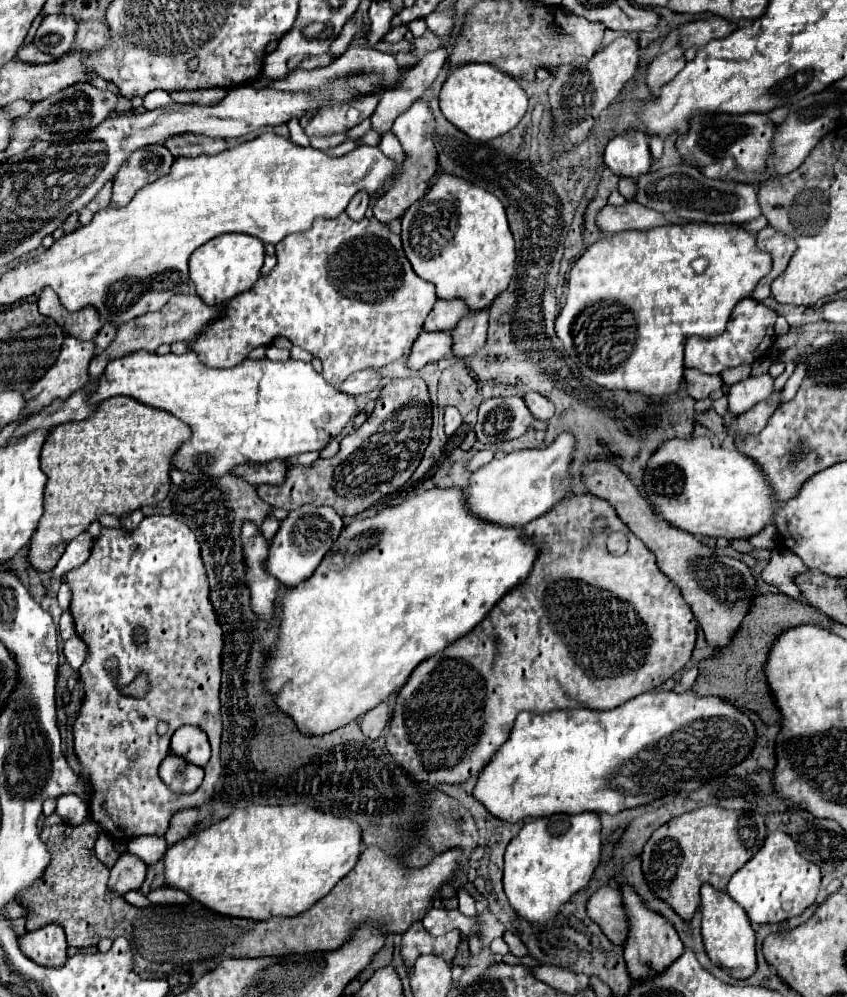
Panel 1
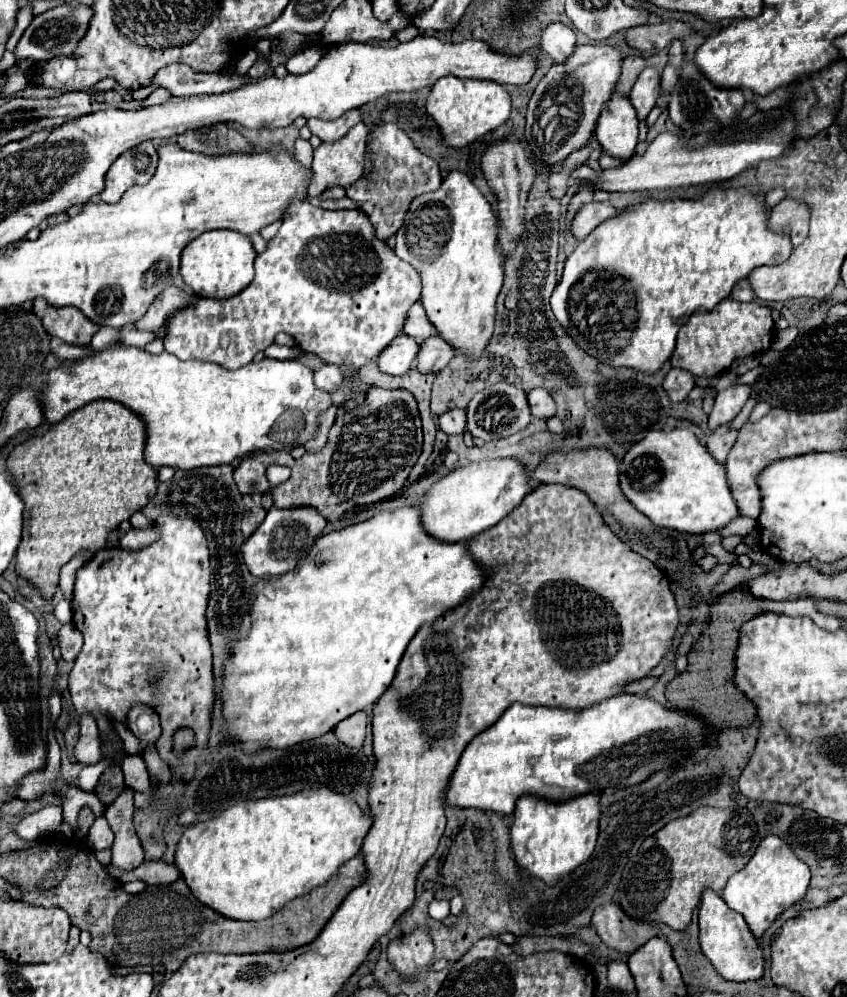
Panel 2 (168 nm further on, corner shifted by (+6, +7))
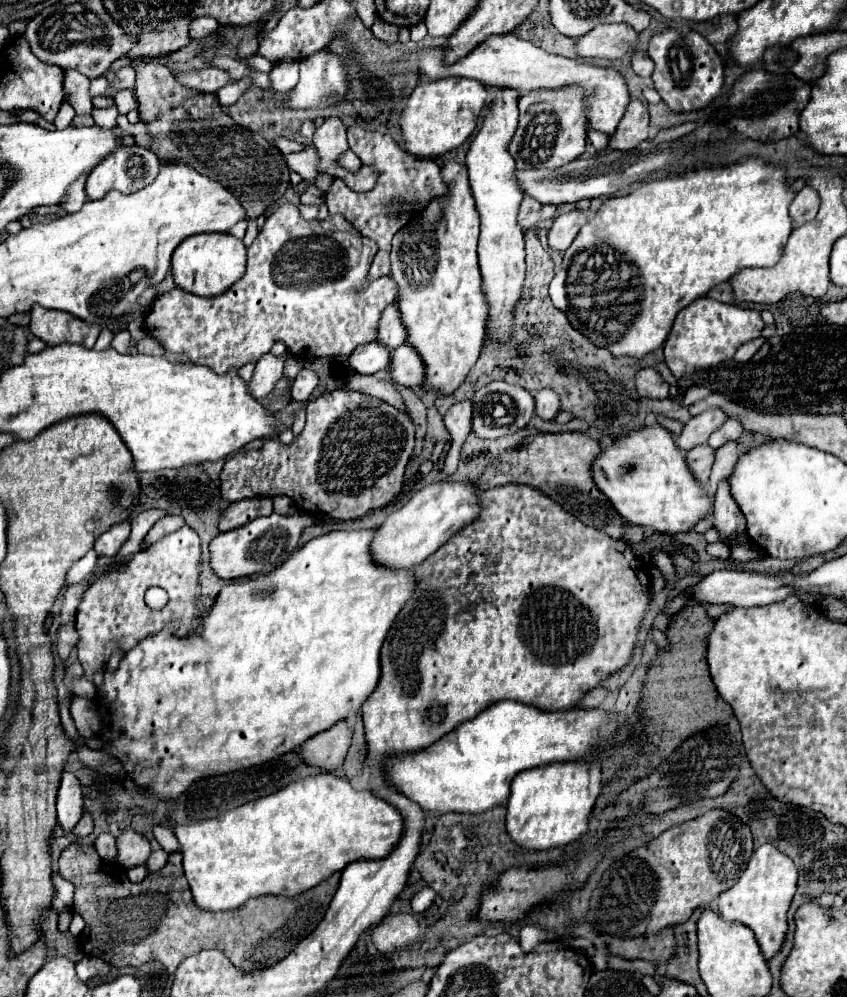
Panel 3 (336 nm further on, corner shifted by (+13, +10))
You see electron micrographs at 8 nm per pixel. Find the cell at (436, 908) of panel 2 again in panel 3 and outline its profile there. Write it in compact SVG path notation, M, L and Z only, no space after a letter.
M422 888L422 890L420 890L420 892L416 892L416 894L412 896L412 900L410 900L412 910L414 910L416 914L424 912L424 910L426 910L426 908L430 908L430 904L434 902L434 896L436 896L436 892L434 892L432 888Z

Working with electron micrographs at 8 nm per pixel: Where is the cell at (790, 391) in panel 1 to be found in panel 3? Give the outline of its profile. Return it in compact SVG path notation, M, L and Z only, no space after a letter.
M726 420L726 422L710 436L708 444L710 444L714 450L718 450L718 448L722 448L726 442L738 442L740 436L742 436L742 430L740 430L740 428L742 428L742 426L740 426L738 420Z

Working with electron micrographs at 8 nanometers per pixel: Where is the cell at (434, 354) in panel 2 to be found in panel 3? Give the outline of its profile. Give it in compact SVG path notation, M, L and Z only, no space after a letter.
M402 344L400 348L392 350L392 360L390 360L390 378L406 388L416 388L424 380L424 364L418 356L418 352Z

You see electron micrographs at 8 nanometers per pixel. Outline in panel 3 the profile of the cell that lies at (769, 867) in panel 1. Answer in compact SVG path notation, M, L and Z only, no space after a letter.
M764 844L754 850L740 880L730 890L722 892L718 898L722 918L726 922L738 922L754 930L766 960L774 958L784 946L788 932L788 908L796 892L796 880L798 870L794 862L786 854L776 850L772 844Z

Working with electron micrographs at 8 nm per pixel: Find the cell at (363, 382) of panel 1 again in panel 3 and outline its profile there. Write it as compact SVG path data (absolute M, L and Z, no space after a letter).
M302 368L298 372L298 376L294 378L290 390L292 390L292 398L298 400L298 402L306 402L312 394L312 390L318 386L318 376L316 372L308 370L308 368Z

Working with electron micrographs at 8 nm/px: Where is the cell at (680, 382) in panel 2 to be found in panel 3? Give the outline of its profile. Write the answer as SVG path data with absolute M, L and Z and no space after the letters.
M642 368L640 372L636 372L636 394L640 398L664 400L668 398L668 384L654 368Z

